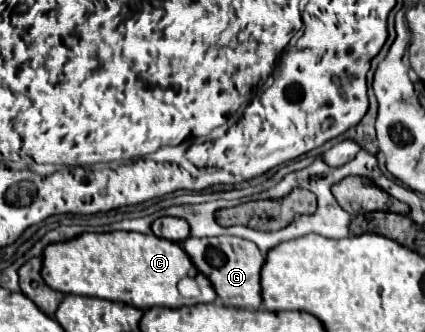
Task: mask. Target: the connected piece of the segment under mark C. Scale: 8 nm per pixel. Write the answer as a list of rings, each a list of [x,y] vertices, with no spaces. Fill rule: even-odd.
[[[106,232],[106,234],[80,234],[66,242],[48,244],[44,248],[44,282],[62,294],[96,296],[104,300],[124,302],[140,310],[154,306],[182,308],[202,302],[214,302],[216,294],[212,284],[200,274],[200,298],[184,298],[178,292],[178,282],[190,276],[192,262],[180,244],[140,232]]]

